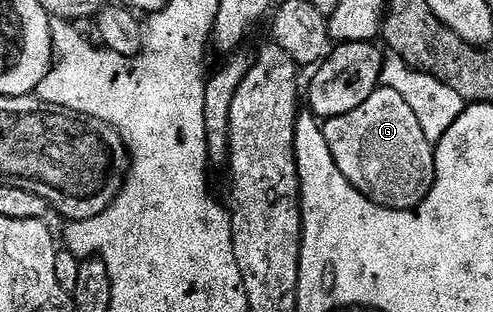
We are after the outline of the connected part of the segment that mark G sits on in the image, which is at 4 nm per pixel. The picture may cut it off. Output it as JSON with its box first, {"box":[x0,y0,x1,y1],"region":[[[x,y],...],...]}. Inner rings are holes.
{"box":[323,87,436,210],"region":[[[379,87],[358,110],[350,110],[350,114],[335,116],[323,121],[326,146],[330,146],[330,154],[334,154],[334,162],[342,174],[370,202],[383,208],[399,208],[401,210],[415,210],[430,194],[436,181],[436,149],[422,134],[422,126],[418,118],[414,118],[414,110],[407,104],[406,98],[398,94],[393,88]]]}

